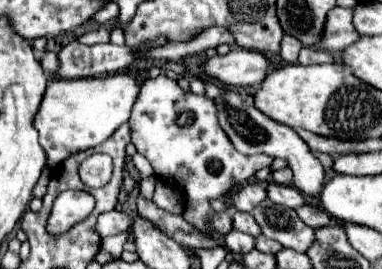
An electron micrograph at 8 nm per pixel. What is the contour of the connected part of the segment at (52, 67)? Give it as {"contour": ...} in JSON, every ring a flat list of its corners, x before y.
{"contour":[[44,52,42,58,40,58,40,64,42,64,44,70,48,70,52,74,56,74,58,68,60,68,60,60,58,60,58,56,54,52]]}

